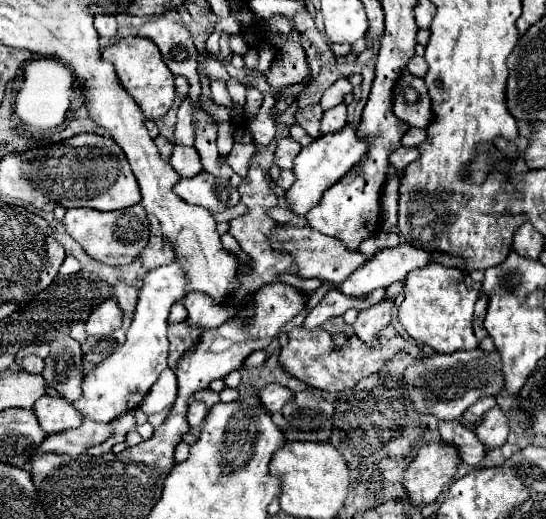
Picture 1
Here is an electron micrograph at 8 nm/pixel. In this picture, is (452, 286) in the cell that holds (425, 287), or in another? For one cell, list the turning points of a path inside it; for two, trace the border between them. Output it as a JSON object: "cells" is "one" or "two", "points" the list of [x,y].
{"cells":"one","points":[[449,294]]}

